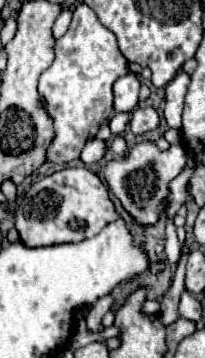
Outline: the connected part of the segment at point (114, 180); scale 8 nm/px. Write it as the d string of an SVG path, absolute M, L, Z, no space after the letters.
M141 142L129 150L127 158L111 160L105 166L105 180L131 216L143 224L155 224L169 196L169 180L173 180L185 168L185 162L187 154L183 148L171 146L169 150L159 152L153 142Z

